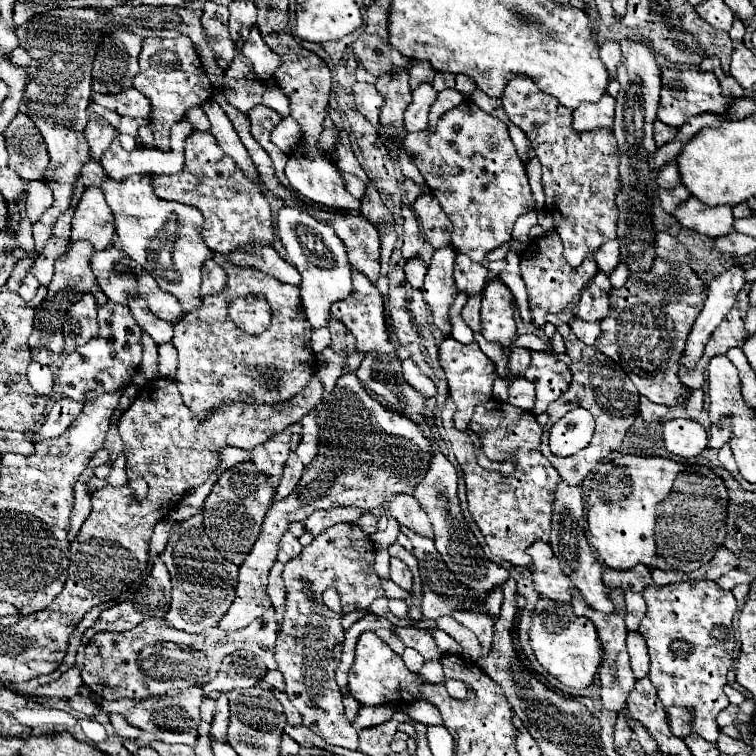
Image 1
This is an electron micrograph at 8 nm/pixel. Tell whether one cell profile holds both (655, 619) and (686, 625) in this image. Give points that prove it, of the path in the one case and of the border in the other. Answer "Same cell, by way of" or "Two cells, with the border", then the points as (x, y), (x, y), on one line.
Same cell, by way of (656, 623)

